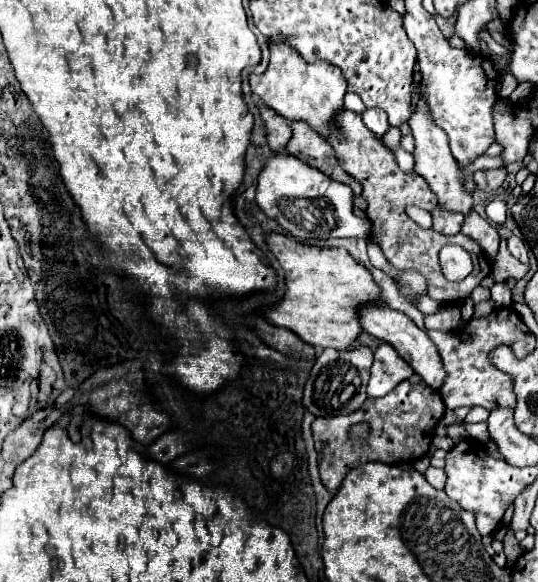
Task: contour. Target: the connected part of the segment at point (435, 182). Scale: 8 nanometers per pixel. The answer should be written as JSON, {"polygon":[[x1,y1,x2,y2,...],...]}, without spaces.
{"polygon":[[420,97,418,109,410,117,408,125,410,125,412,135,416,139,416,147,414,147,414,171,422,179,426,179,426,183,430,185,430,189,436,193,438,205,442,209,452,211,452,213,462,213,464,217,470,215,474,199,472,199,472,193,466,191,466,187,464,187,466,175,460,171,460,167,456,165,456,161,454,161,454,157,452,157,452,153,448,149,448,137,444,137,444,131,434,125,432,117,428,117,428,107,424,105,424,97]]}

